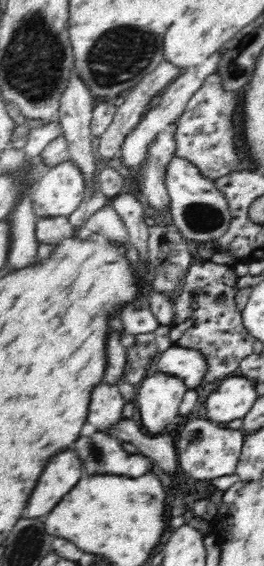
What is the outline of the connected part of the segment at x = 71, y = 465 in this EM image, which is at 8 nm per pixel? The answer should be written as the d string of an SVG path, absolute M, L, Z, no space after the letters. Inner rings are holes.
M60 452L50 458L44 468L34 494L26 506L26 518L48 516L54 506L78 484L82 478L82 462L76 452Z

